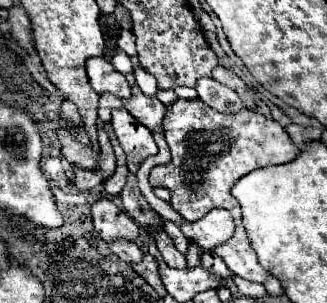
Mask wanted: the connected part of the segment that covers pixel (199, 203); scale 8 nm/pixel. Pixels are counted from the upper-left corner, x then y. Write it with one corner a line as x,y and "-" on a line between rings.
178,99
174,105
166,107
164,119
164,133
168,137
168,147
172,153
170,163
156,165
150,171
150,185
152,187
166,187
172,193
170,205
188,221
202,219
210,209
224,207
232,213
236,231
230,241
214,247
212,251
224,259
224,263
238,275
248,281
266,283
270,273
262,269
256,259
256,253
250,249
250,241
246,237
246,229
240,217
240,205
230,195
232,185
246,173
292,161
300,147
294,145
284,131
284,127
260,113
252,113
242,109
236,117
228,117
224,113
214,111
204,101
194,99

